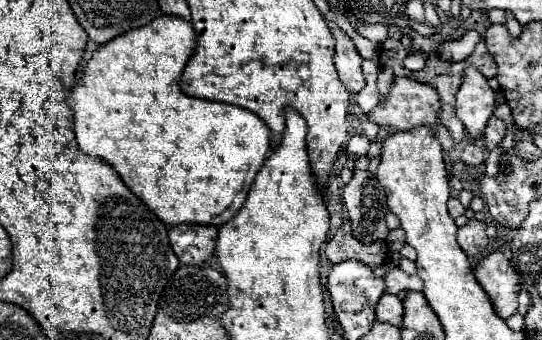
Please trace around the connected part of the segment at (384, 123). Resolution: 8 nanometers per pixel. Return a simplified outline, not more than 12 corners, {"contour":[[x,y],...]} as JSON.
{"contour":[[395,77],[367,117],[379,127],[435,129],[443,151],[453,139],[437,119],[439,95],[409,77]]}

